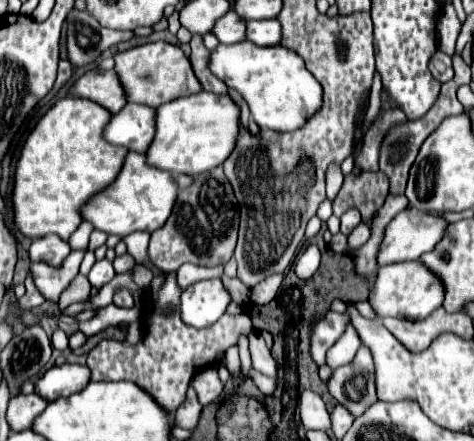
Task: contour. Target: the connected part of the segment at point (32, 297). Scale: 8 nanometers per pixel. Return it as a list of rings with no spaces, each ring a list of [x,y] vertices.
[[[28,273],[28,277],[26,277],[26,281],[24,281],[24,285],[26,285],[26,295],[18,301],[22,309],[38,307],[38,305],[42,305],[42,303],[46,301],[46,299],[42,297],[42,293],[38,293],[38,289],[36,289],[36,285],[34,285],[34,281],[32,281],[30,273]]]

